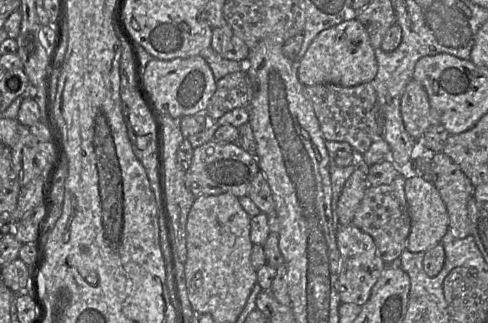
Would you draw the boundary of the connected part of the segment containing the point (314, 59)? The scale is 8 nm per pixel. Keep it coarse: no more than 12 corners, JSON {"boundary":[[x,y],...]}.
{"boundary":[[356,18],[321,31],[297,63],[303,86],[353,87],[377,74]]}

